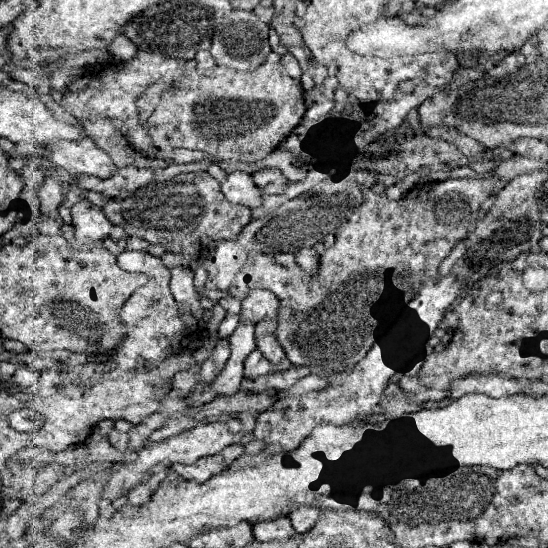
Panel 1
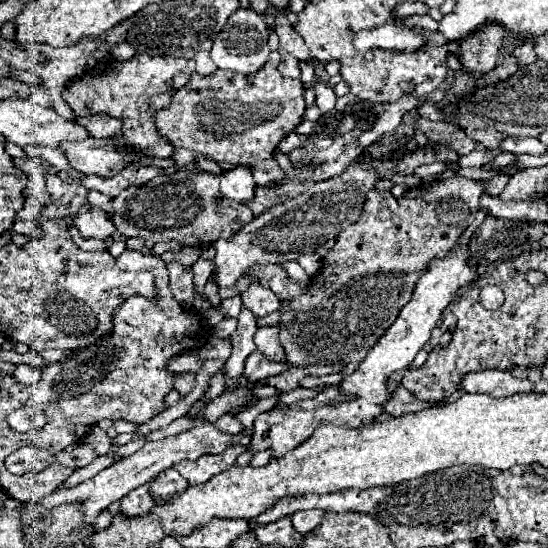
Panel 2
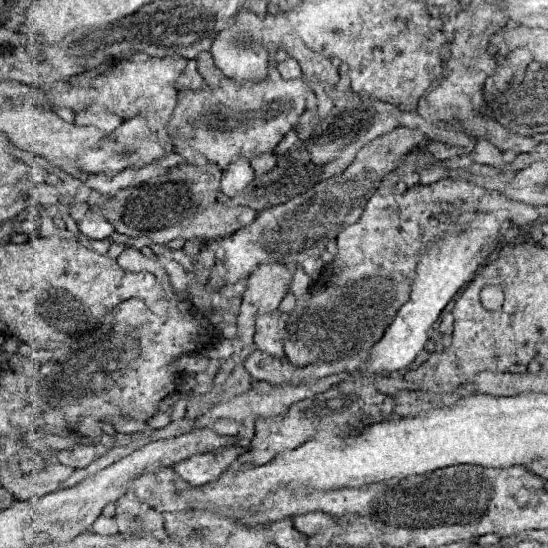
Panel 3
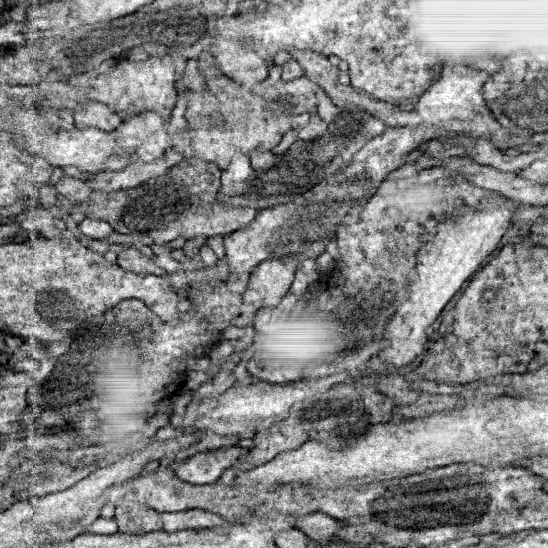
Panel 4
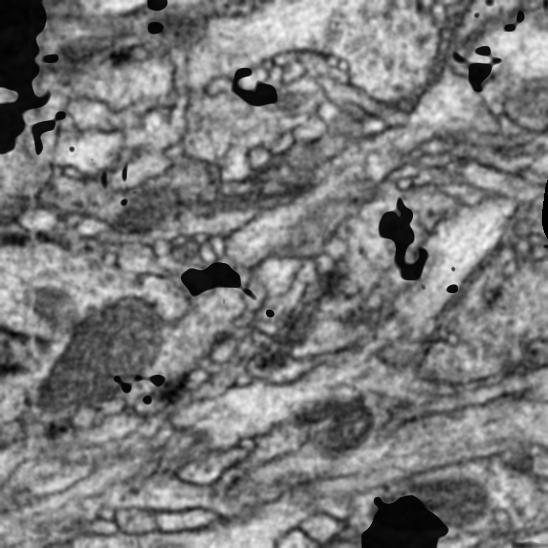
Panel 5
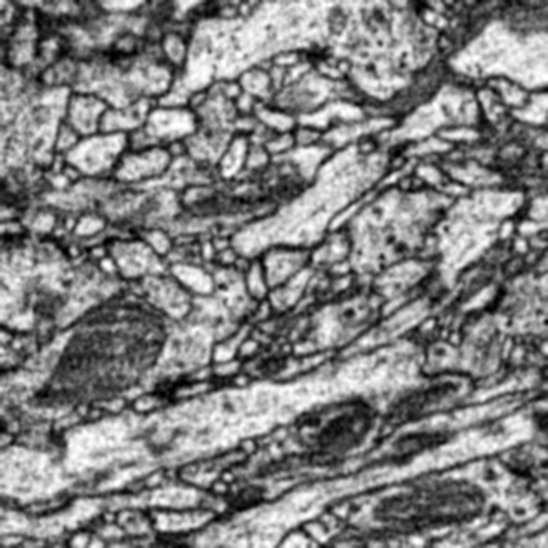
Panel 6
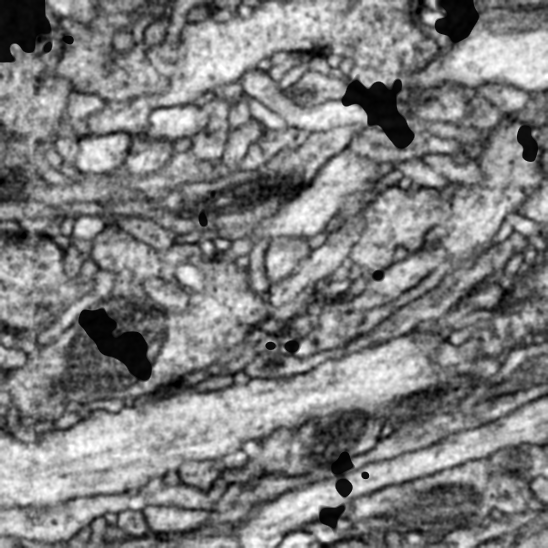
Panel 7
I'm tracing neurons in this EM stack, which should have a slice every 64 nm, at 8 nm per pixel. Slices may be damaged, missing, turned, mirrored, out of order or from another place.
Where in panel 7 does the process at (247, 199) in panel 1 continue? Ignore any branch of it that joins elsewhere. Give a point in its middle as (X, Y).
(239, 139)

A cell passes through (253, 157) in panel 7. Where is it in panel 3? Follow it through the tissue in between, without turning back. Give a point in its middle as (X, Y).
(264, 166)

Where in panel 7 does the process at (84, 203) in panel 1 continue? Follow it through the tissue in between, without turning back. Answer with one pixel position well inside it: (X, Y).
(86, 228)

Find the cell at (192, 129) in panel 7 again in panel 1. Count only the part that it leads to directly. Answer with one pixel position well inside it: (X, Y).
(82, 156)

